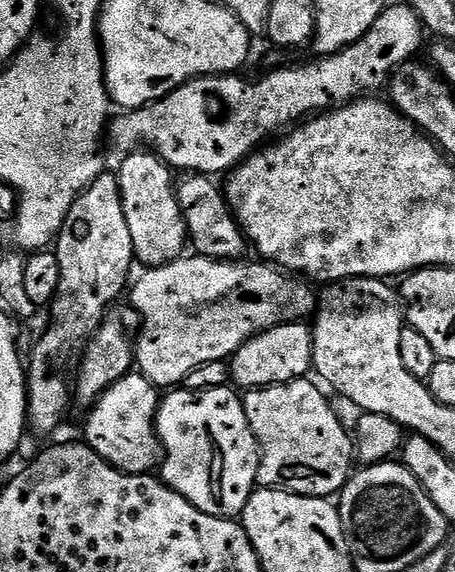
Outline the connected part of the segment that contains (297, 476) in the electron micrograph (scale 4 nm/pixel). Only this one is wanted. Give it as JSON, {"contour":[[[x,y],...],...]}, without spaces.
{"contour":[[[303,378],[290,380],[286,384],[270,384],[267,388],[251,388],[242,396],[246,417],[260,449],[258,488],[295,492],[297,496],[334,498],[341,493],[342,487],[352,475],[350,463],[356,460],[355,441],[348,428],[342,425],[341,418],[334,413],[333,406],[326,401],[325,394],[321,392],[323,389],[311,380]]]}

